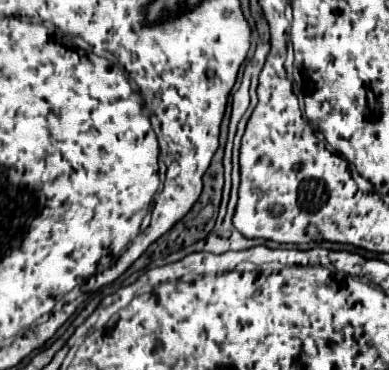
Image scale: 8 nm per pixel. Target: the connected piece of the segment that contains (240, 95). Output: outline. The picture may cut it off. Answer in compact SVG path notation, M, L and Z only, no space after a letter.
M244 77L240 89L234 93L234 101L232 101L232 117L230 117L230 131L236 133L236 125L242 119L242 115L246 113L248 105L250 105L250 95L248 95L248 87L250 87L250 79Z

